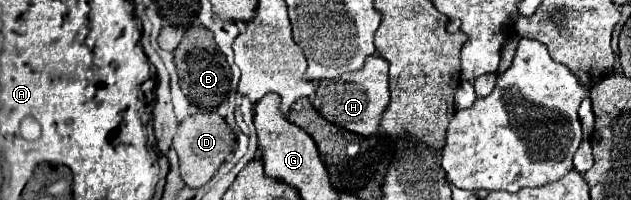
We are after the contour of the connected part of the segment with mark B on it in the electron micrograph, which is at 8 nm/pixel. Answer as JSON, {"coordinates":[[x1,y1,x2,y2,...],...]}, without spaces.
{"coordinates":[[189,27,183,35,183,41,173,51,173,55,175,55,175,65,181,77,185,77,185,81,179,81,179,85,193,105,197,105,201,111,209,111,219,107,227,99,229,85,231,85,231,69,223,53,217,49,217,43,209,29]]}

